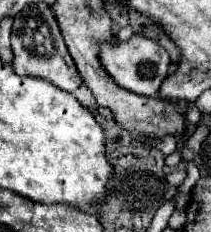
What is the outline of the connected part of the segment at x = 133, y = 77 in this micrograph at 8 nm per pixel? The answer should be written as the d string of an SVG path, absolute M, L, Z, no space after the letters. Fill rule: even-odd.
M134 33L128 41L120 41L118 37L114 37L112 41L100 41L98 59L116 85L138 95L148 95L148 97L156 97L170 67L168 53L156 41L138 33Z

